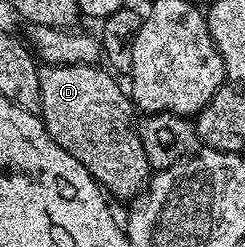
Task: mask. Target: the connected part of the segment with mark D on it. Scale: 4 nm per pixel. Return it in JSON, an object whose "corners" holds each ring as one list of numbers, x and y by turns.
{"corners":[[90,63,44,66,39,73,38,114,49,137,77,157,108,196,131,201,147,190,153,168,141,145,137,108,114,78,110,70]]}

